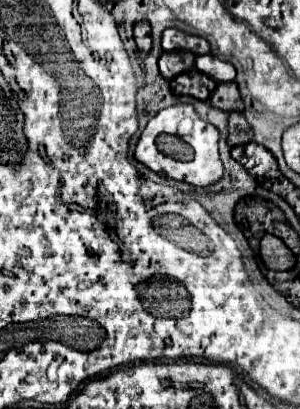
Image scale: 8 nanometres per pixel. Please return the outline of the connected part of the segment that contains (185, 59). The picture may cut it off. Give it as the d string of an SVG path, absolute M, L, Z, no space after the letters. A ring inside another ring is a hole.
M177 50L177 52L163 52L159 58L159 70L163 78L171 80L177 74L189 72L195 66L195 56L187 50Z

